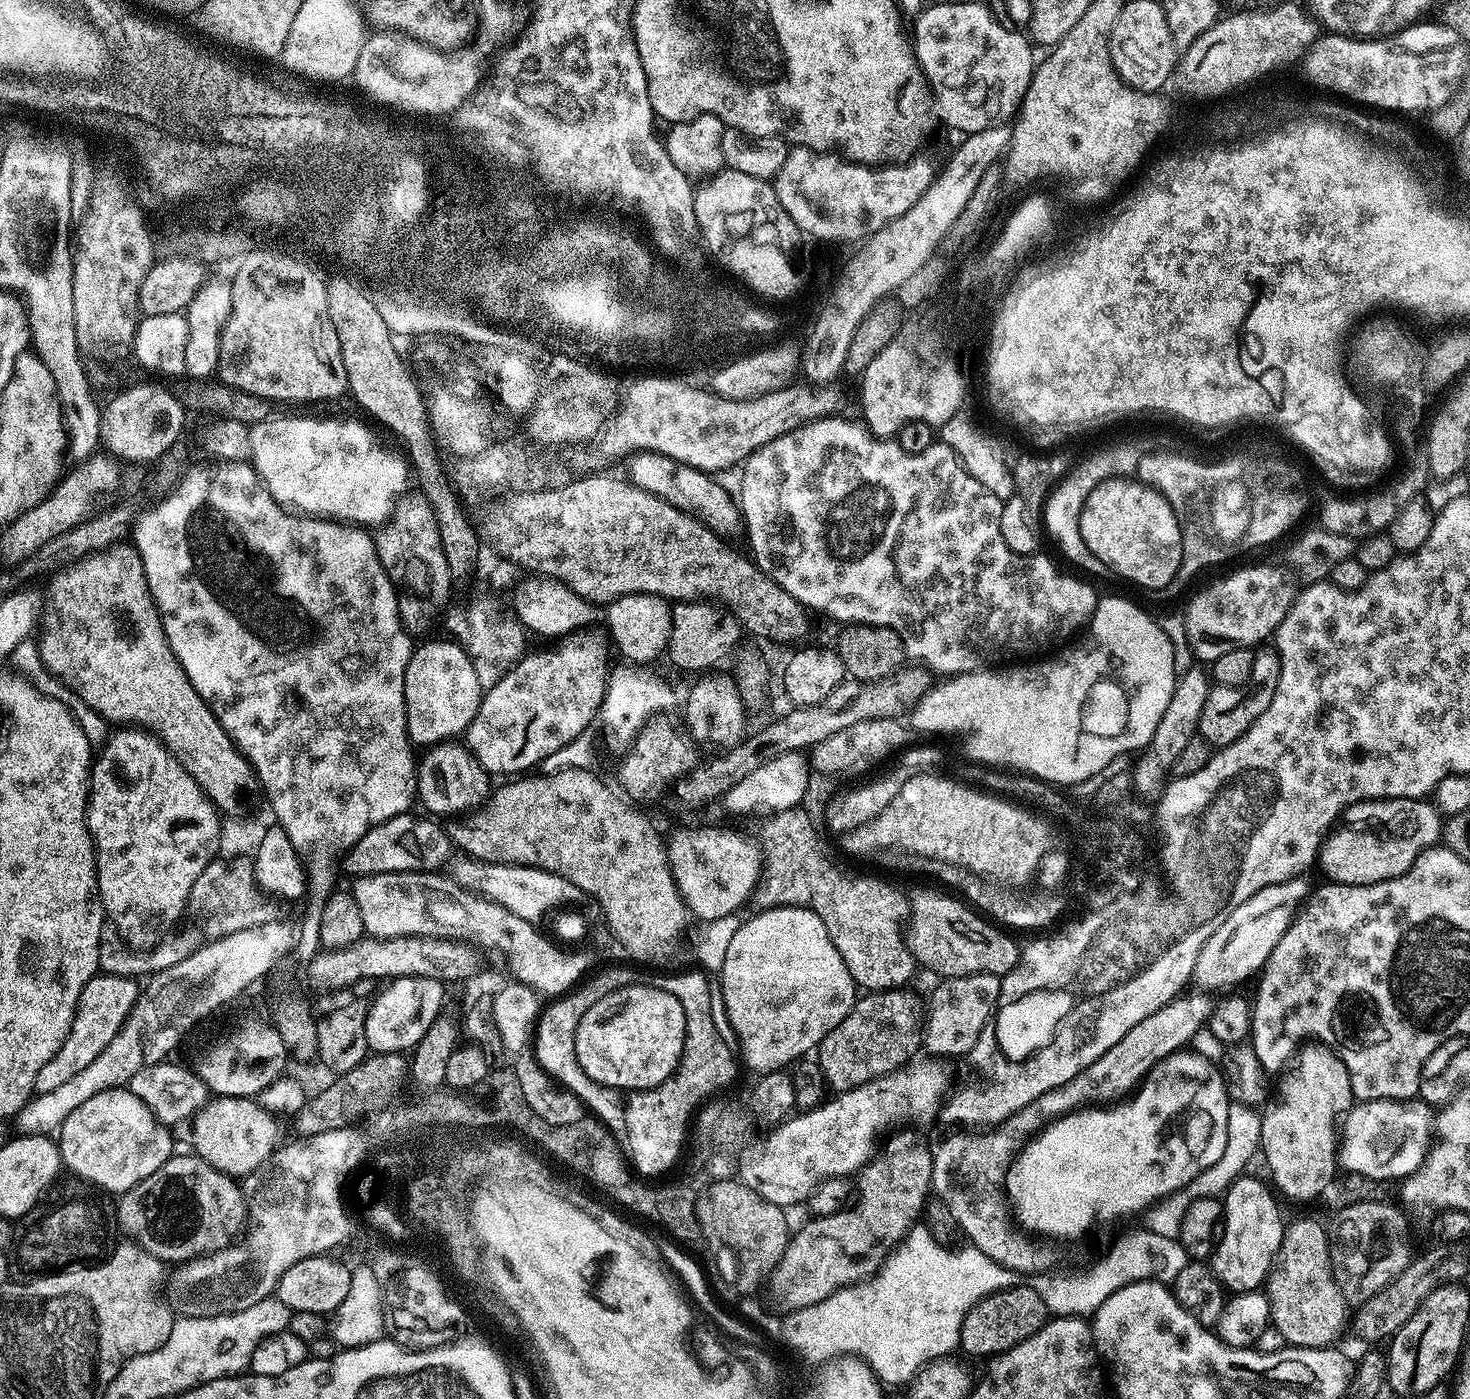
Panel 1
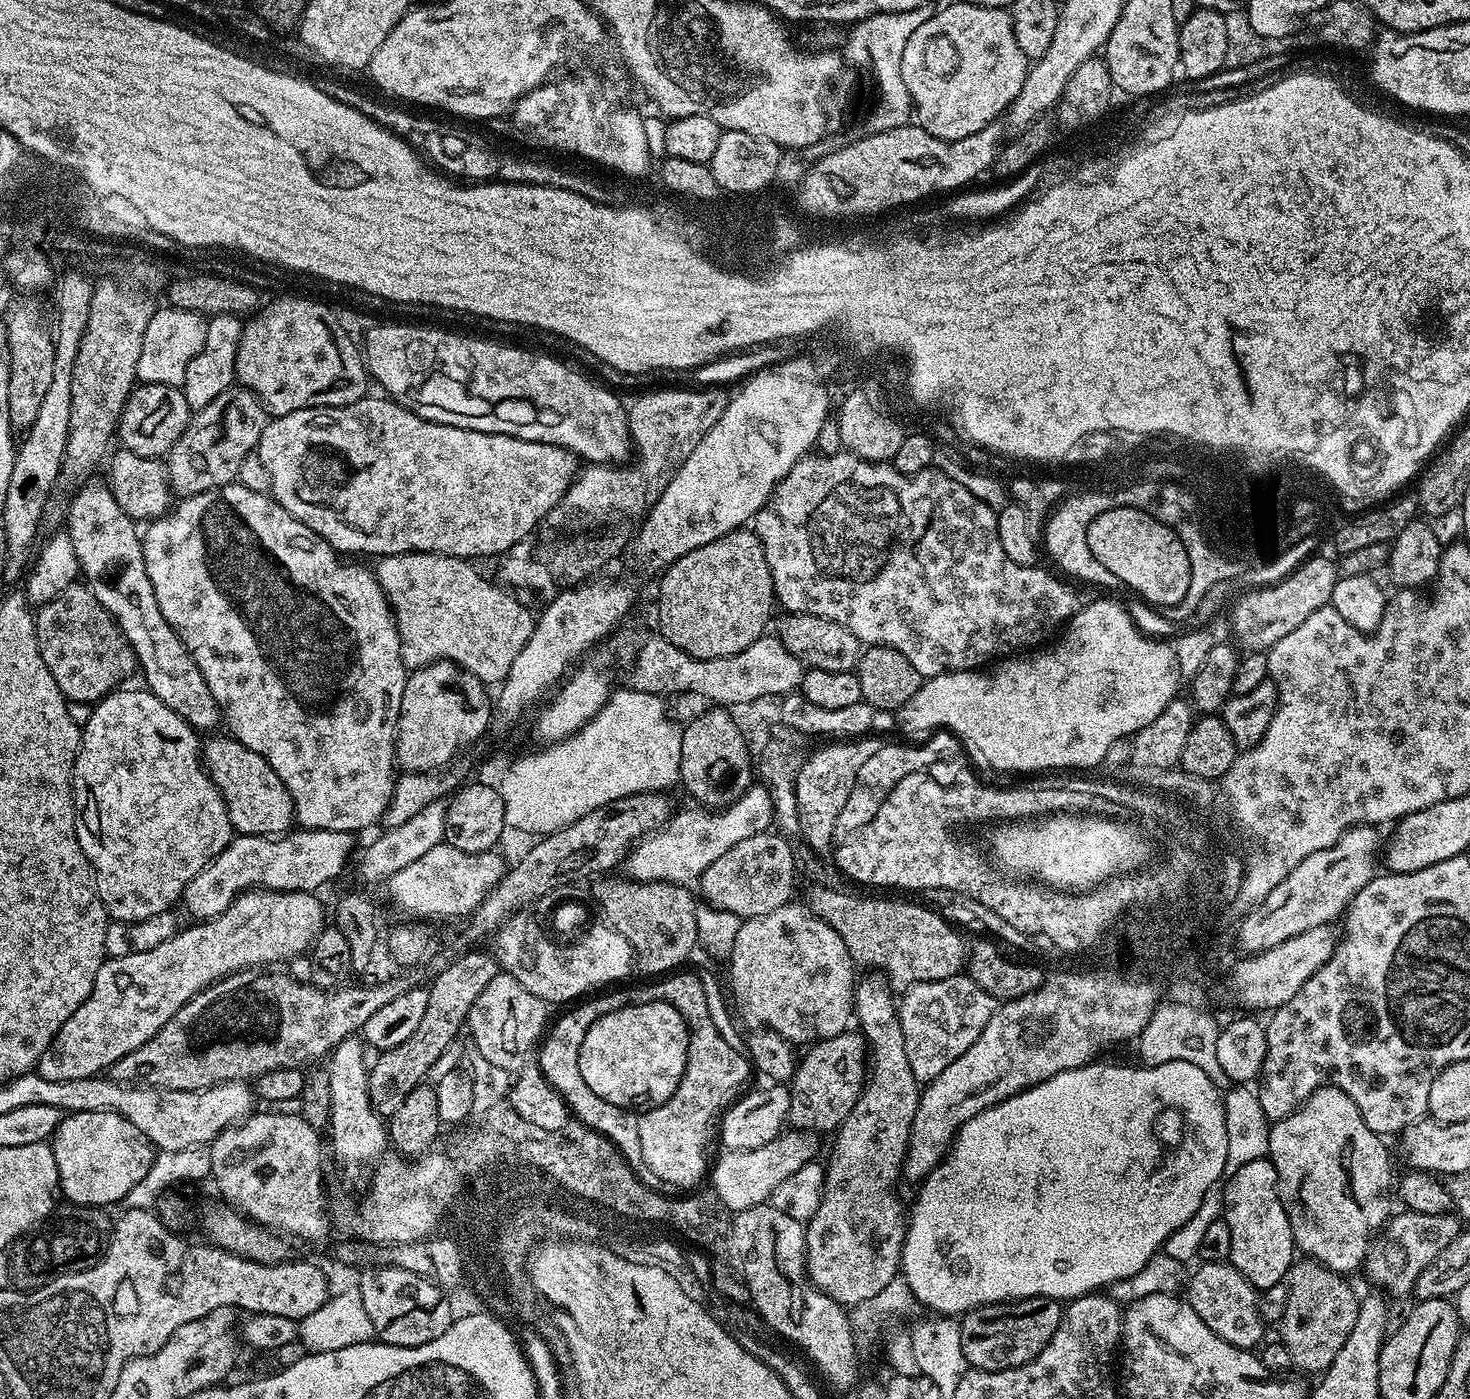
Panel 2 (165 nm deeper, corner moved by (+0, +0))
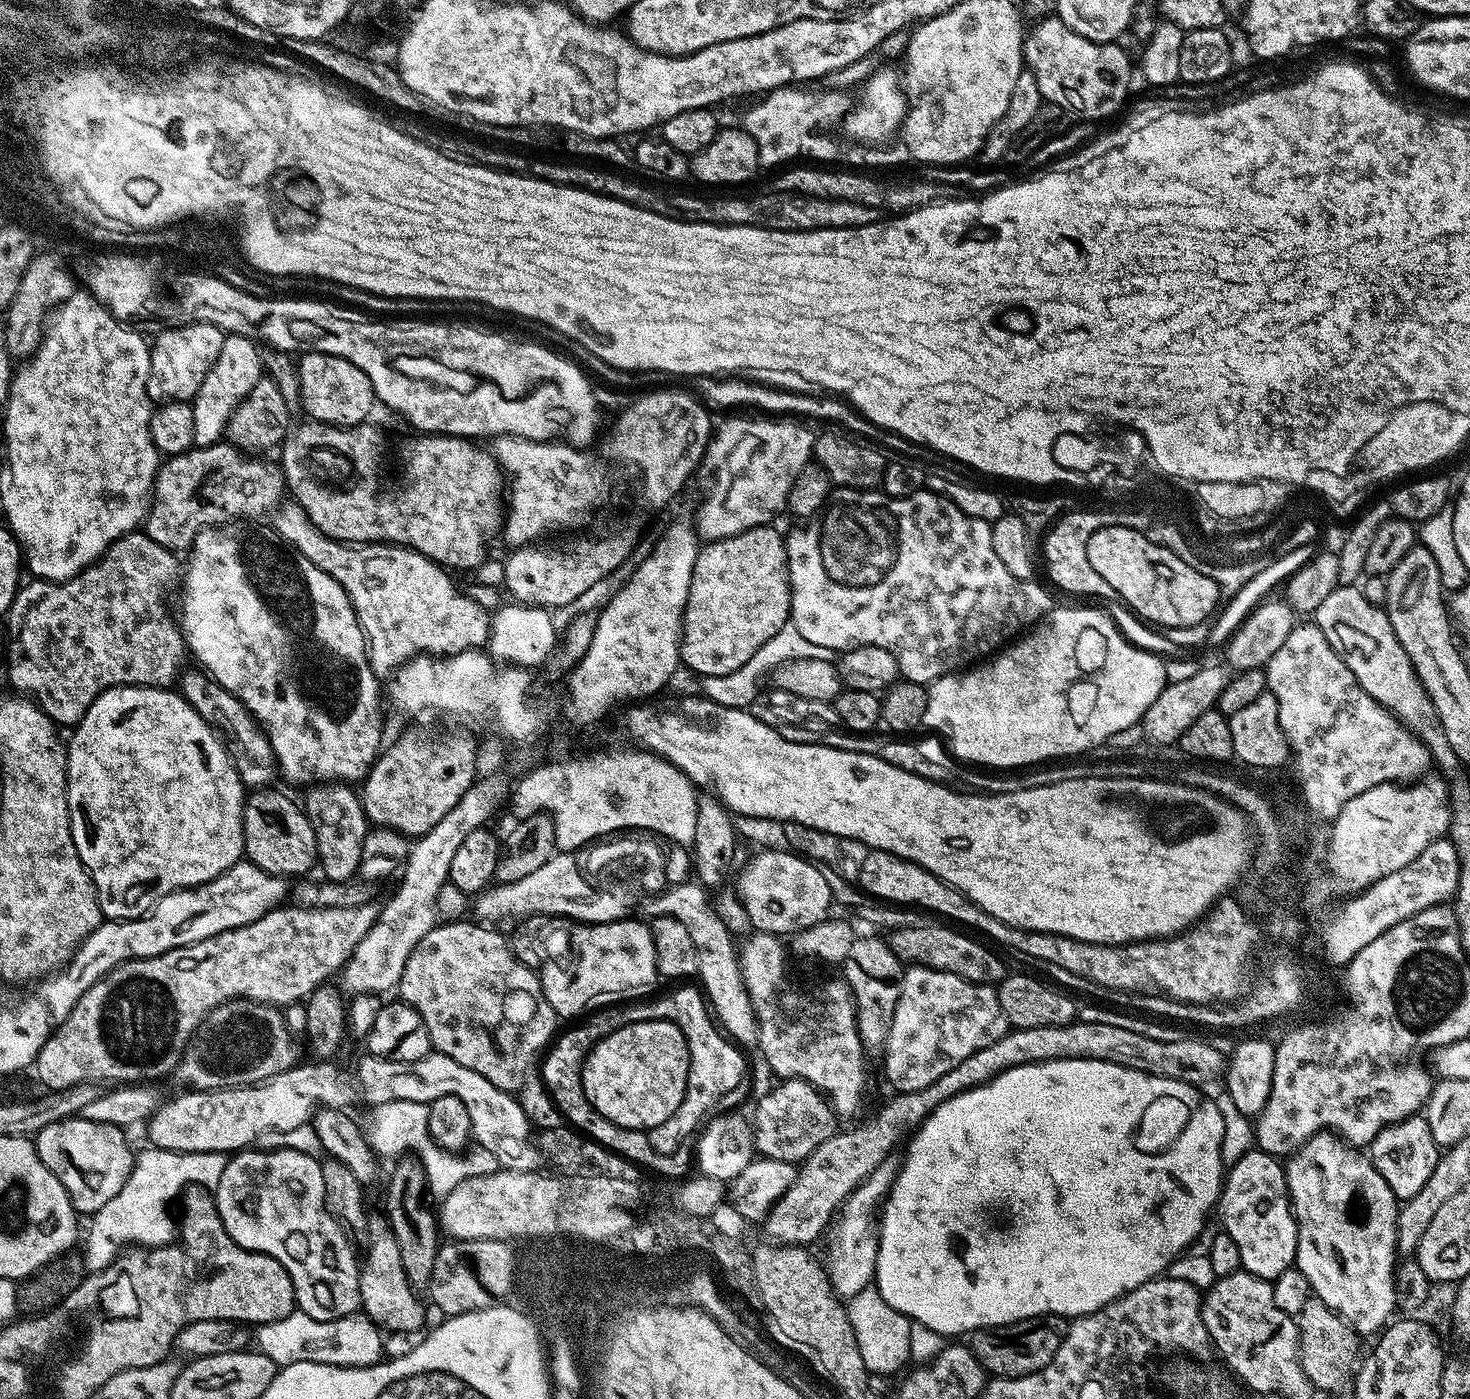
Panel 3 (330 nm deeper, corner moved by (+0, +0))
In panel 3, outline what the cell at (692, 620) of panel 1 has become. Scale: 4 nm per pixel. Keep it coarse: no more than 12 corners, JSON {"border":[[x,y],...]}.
{"border":[[785,537],[709,540],[680,664],[728,675],[789,623]]}

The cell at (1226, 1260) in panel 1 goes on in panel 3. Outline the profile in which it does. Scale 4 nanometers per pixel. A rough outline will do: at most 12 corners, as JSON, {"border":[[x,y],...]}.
{"border":[[1248,1152],[1218,1201],[1241,1269],[1269,1282],[1300,1231],[1285,1165]]}

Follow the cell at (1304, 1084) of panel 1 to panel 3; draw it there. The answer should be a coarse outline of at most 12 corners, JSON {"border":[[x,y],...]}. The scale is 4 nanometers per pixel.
{"border":[[1327,1130],[1287,1157],[1295,1267],[1357,1337],[1397,1311],[1396,1195]]}

